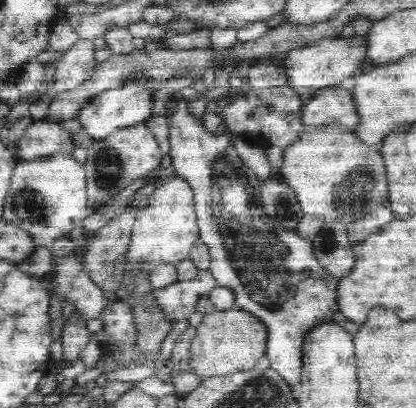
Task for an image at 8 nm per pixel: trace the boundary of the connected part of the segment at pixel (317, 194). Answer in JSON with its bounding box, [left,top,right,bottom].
[277,124,388,225]

